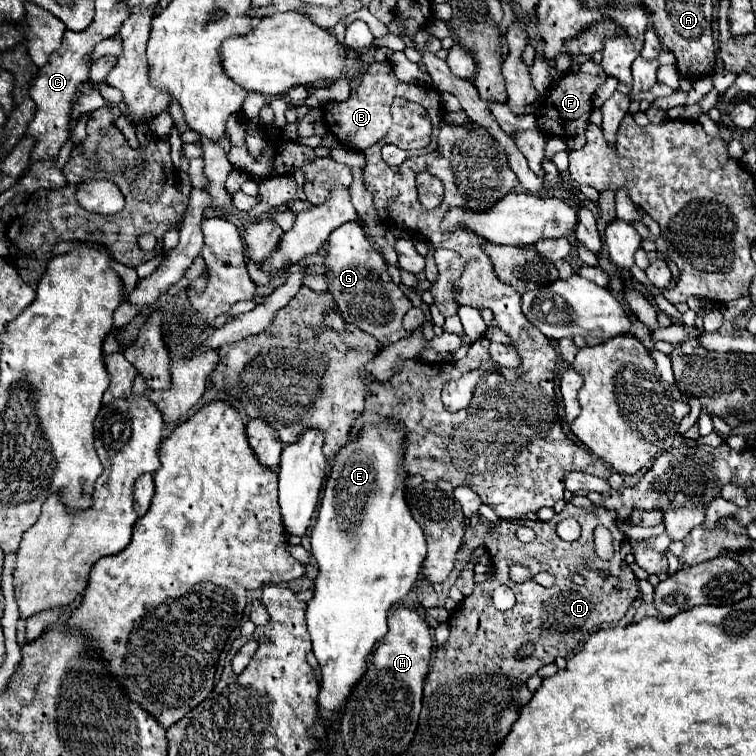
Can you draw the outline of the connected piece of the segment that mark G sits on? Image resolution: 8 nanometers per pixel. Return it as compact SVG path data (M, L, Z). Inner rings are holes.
M347 223L335 229L327 245L327 291L333 295L343 319L365 333L371 333L381 345L391 345L409 337L411 333L403 329L403 317L411 309L411 301L393 281L389 281L383 257L369 245L359 223Z

